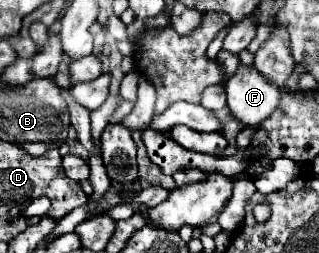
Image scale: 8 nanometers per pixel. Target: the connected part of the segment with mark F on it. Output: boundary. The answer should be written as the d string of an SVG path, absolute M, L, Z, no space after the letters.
M243 66L235 70L225 82L227 104L237 120L247 126L261 124L275 108L281 98L281 88L269 78L259 74L255 66Z

